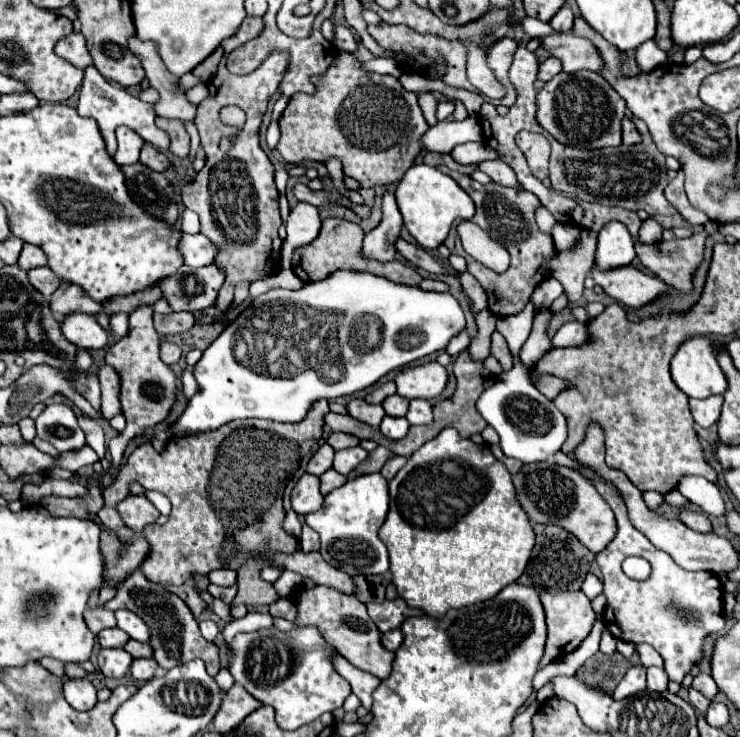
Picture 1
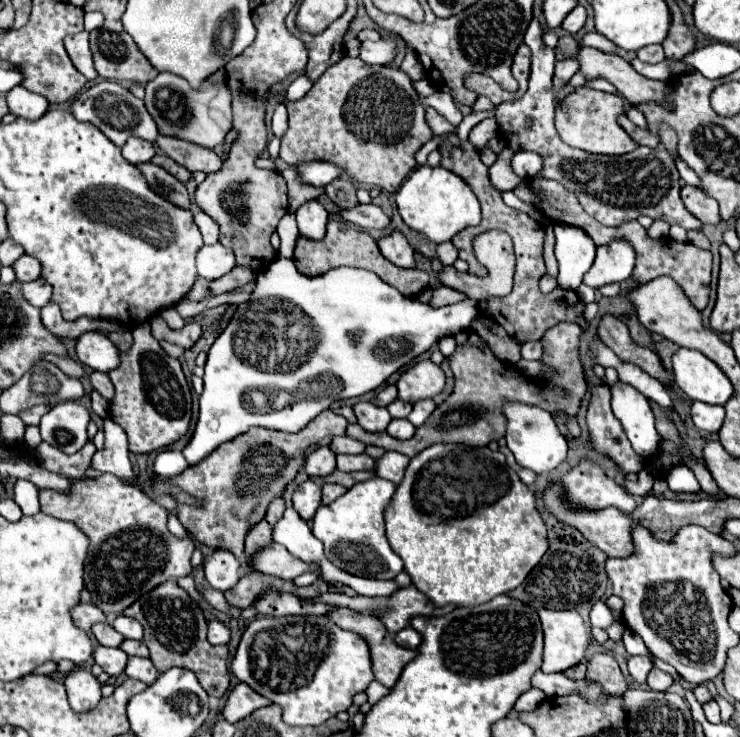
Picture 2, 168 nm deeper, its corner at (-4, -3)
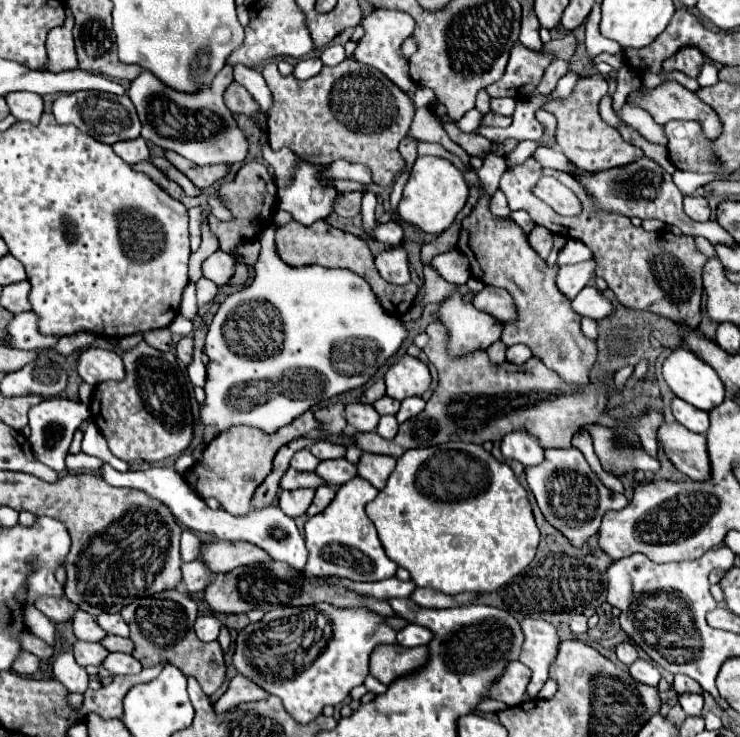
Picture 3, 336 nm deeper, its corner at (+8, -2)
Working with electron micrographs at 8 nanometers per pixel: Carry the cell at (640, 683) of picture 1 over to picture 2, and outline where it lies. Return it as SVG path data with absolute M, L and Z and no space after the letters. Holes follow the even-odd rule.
M630 656L628 658L628 670L636 682L646 682L648 672L652 670L652 662L648 660L648 656Z

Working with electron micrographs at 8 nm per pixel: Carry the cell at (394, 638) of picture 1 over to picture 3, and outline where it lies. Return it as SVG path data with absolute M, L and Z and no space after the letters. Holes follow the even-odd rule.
M406 625L404 629L398 631L398 645L402 647L418 647L418 645L428 645L428 641L432 639L432 633L426 627L420 625Z

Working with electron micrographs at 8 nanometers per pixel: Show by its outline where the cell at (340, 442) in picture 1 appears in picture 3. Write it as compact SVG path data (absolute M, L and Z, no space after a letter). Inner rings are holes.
M316 441L316 443L312 443L310 451L318 459L338 459L338 457L344 457L346 455L346 445L330 443L330 441Z

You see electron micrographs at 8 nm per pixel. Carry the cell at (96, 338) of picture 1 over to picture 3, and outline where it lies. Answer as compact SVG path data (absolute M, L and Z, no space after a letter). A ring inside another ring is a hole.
M88 347L80 353L78 373L86 383L98 385L108 379L120 381L124 377L124 365L118 353L100 347Z

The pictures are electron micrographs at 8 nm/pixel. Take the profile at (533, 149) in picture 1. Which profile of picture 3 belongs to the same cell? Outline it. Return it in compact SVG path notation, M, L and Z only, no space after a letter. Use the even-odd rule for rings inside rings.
M532 157L526 159L522 165L506 169L506 173L500 179L500 189L504 191L508 207L512 211L524 209L530 213L536 225L544 225L554 235L572 237L586 243L598 259L596 275L608 283L608 287L614 291L616 299L624 307L652 311L672 321L684 321L690 327L698 327L700 303L702 303L702 267L708 261L708 257L696 249L692 237L686 235L676 237L668 229L658 233L648 233L642 227L634 227L630 219L624 215L604 213L604 211L594 213L588 207L588 197L584 189L568 173L556 169L544 169ZM544 175L552 175L576 191L576 197L582 203L580 215L562 217L554 209L548 209L548 205L532 193L534 185Z

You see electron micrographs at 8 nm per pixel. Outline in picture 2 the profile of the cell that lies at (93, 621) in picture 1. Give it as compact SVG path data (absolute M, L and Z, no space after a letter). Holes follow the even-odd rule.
M78 604L78 608L72 608L70 616L74 624L84 632L88 632L96 622L106 622L106 616L94 604Z

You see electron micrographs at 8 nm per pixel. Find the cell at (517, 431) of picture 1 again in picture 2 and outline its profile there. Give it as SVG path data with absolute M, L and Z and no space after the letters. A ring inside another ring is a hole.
M506 402L504 414L508 418L506 442L520 466L534 470L536 474L542 474L556 468L560 462L566 460L566 452L568 452L566 438L560 434L556 422L552 420L552 416L548 416L546 410L538 406L520 404L520 402Z

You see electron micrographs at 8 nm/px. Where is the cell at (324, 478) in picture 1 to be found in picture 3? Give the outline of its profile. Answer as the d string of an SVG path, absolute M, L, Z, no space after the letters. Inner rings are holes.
M328 485L318 487L318 489L316 489L316 495L314 495L314 501L312 501L312 505L308 507L308 511L306 511L308 517L324 511L324 507L334 499L334 495L336 495L336 491L334 491L332 487L328 487Z

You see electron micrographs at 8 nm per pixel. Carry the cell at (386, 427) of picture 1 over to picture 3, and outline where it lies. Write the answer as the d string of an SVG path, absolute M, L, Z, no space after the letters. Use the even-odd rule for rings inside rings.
M382 417L376 427L376 433L384 439L392 439L396 435L396 431L398 431L398 421L394 417Z

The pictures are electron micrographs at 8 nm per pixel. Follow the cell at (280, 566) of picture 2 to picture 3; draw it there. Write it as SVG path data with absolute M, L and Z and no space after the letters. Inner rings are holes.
M220 539L202 543L200 559L214 573L228 573L236 567L254 565L254 563L274 563L274 559L260 547L252 543L224 543Z

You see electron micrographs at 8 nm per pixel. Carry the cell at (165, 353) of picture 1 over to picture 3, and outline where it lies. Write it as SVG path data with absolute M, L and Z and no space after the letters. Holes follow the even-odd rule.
M164 327L164 329L152 329L144 333L144 341L160 351L170 351L170 343L172 343L172 333Z

